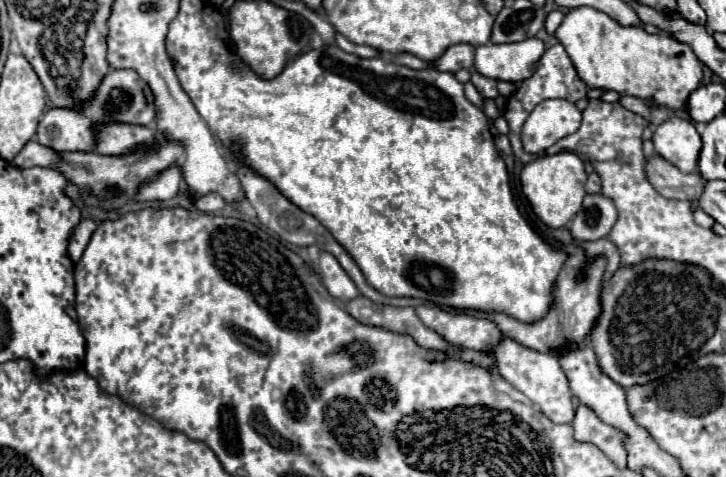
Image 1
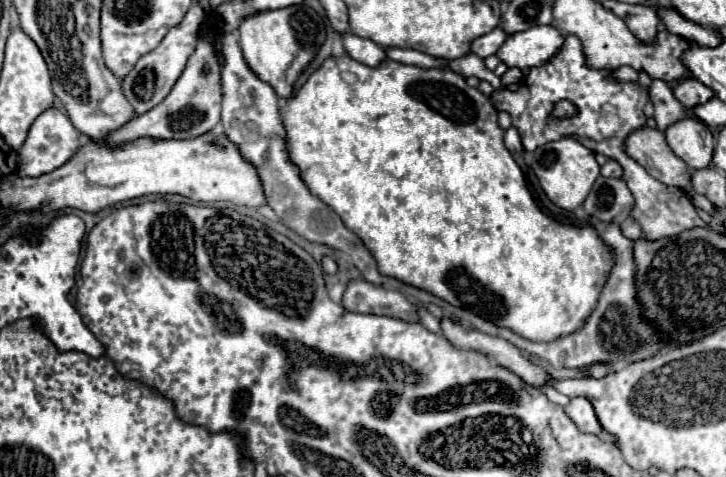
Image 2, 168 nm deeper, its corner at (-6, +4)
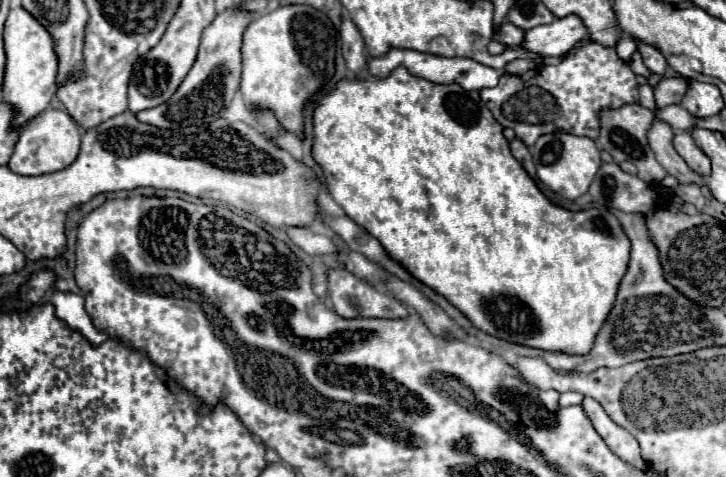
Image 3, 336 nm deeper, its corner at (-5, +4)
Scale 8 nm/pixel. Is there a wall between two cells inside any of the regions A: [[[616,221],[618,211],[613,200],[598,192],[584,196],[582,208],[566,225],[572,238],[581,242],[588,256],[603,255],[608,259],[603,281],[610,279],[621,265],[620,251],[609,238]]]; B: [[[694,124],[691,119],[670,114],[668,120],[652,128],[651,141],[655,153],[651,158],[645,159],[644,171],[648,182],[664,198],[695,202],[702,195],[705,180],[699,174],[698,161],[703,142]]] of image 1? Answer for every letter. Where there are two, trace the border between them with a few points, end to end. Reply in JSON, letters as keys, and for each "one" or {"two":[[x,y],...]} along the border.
{"A":{"two":[[608,237],[604,236],[595,240],[581,242]]},"B":{"two":[[654,153],[661,155],[686,173],[697,170]]}}

